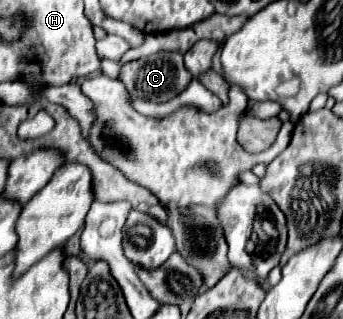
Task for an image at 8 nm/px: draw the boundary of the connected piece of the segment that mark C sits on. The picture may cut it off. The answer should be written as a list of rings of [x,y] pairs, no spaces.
[[[157,52],[153,56],[139,58],[139,60],[133,60],[125,66],[121,66],[119,80],[125,84],[125,88],[133,96],[137,96],[141,100],[165,102],[165,100],[171,100],[173,96],[181,94],[187,88],[187,84],[191,82],[191,72],[185,68],[183,56],[179,52]]]

